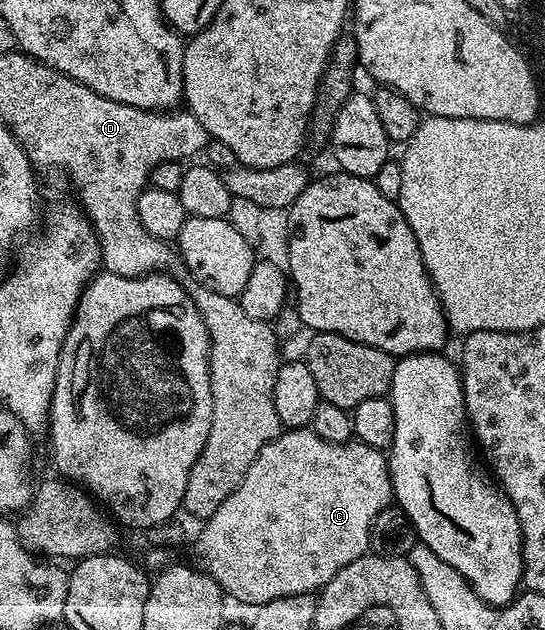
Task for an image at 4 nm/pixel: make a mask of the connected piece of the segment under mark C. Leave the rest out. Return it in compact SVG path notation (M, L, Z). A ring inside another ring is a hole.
M309 429L283 430L281 435L268 441L268 445L264 445L264 449L260 449L260 453L256 453L256 461L252 461L248 473L244 473L244 481L240 481L240 485L220 505L220 509L216 509L216 513L212 513L212 517L201 524L202 532L198 535L199 561L197 560L197 562L200 564L201 570L213 577L220 585L223 596L230 598L231 595L238 603L251 603L251 608L254 609L280 597L309 595L325 587L328 581L332 581L332 577L336 577L336 573L340 573L340 569L344 569L344 565L352 565L352 561L367 554L372 521L376 521L376 513L380 513L380 509L391 506L393 493L388 459L383 452L357 441L329 443L316 437L316 433Z

